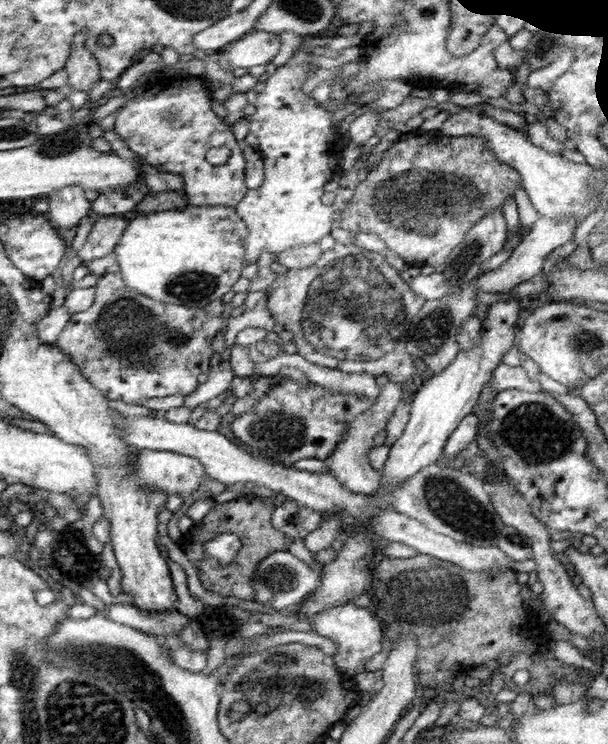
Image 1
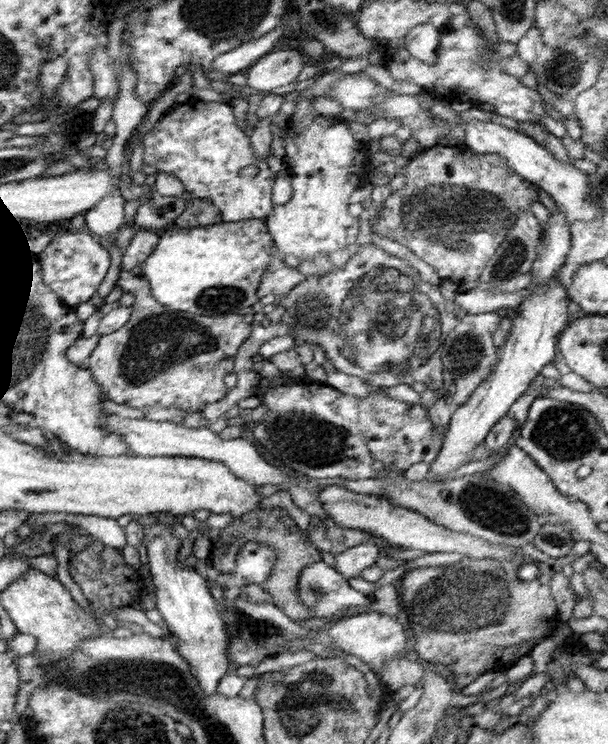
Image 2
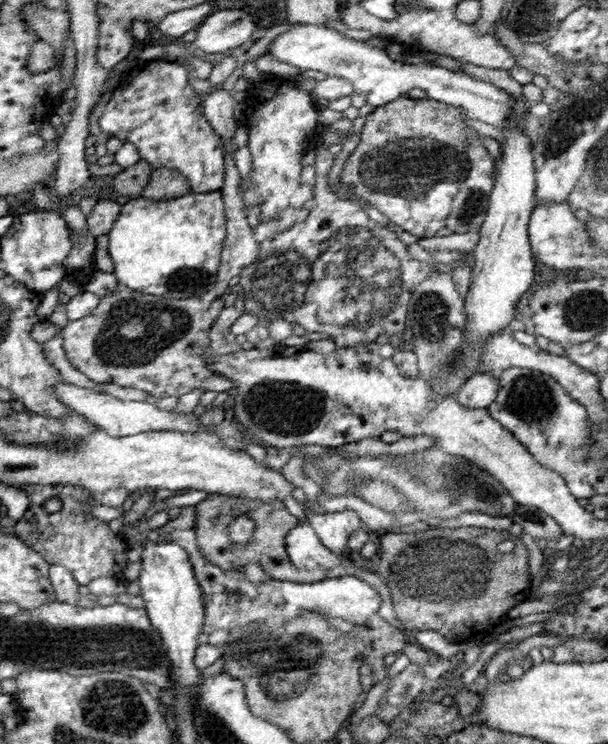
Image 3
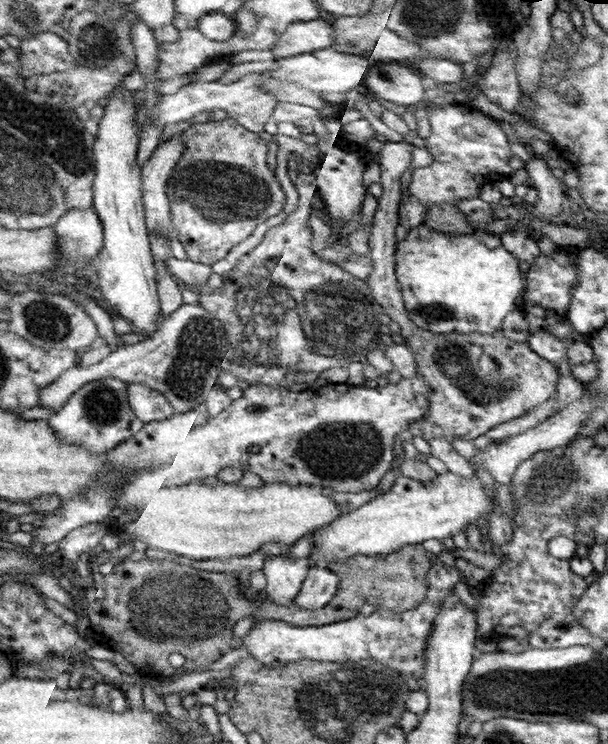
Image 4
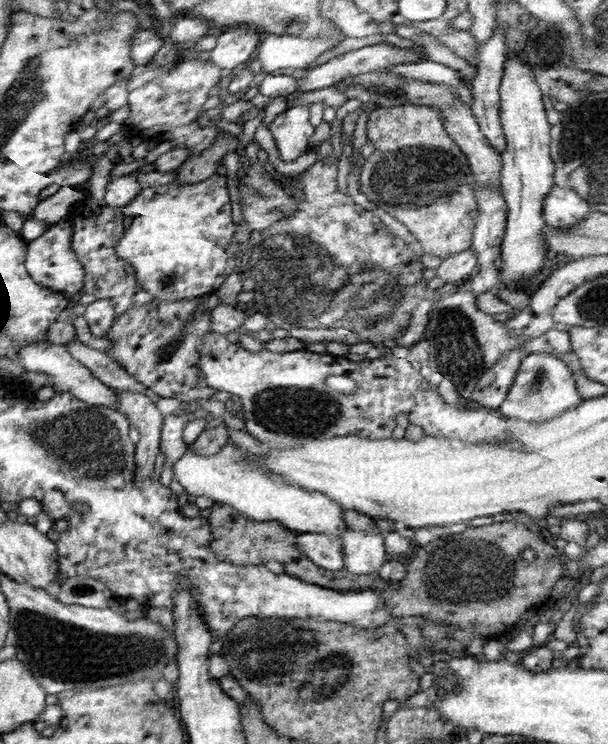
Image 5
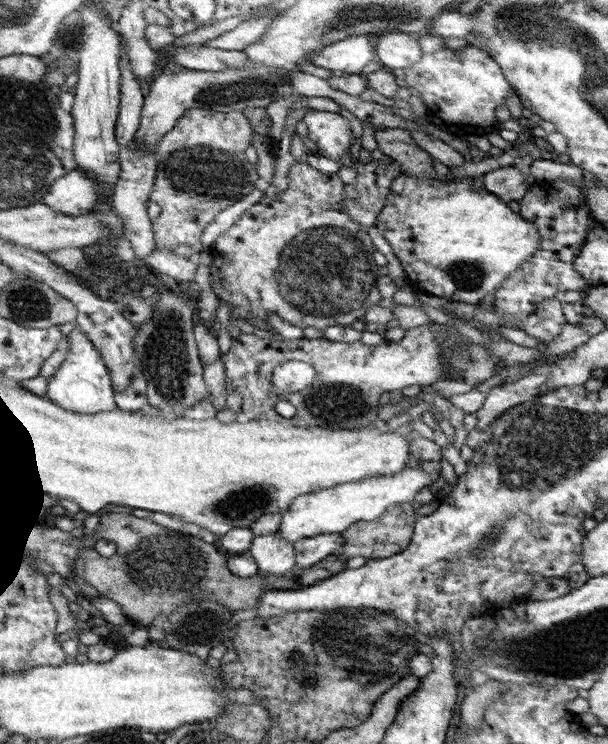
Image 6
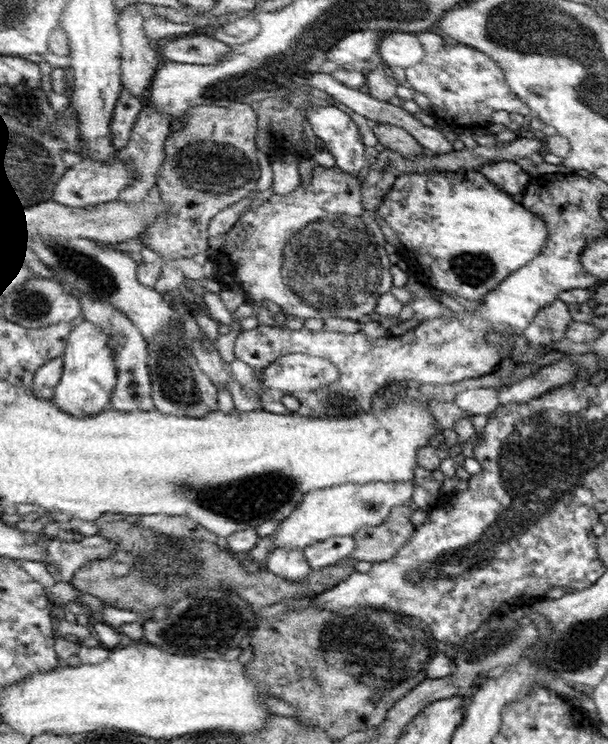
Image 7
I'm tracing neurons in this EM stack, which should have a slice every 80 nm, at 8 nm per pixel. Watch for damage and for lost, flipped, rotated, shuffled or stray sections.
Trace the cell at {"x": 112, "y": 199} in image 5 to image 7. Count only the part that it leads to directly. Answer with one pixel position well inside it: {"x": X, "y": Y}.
{"x": 507, "y": 177}

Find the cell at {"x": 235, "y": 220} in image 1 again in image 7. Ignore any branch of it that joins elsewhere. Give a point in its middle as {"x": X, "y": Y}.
{"x": 460, "y": 233}

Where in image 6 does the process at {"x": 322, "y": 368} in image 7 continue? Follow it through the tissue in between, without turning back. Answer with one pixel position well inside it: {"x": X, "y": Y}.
{"x": 294, "y": 376}

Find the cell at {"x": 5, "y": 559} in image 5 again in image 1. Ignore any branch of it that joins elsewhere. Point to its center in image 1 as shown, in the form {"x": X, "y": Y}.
{"x": 69, "y": 743}

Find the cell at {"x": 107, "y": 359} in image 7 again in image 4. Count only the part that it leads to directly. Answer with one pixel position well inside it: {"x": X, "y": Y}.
{"x": 97, "y": 417}

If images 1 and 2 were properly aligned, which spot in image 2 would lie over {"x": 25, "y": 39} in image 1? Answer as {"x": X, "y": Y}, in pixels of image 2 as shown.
{"x": 53, "y": 65}

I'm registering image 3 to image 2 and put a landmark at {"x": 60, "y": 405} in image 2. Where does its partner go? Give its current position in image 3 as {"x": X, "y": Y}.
{"x": 35, "y": 384}

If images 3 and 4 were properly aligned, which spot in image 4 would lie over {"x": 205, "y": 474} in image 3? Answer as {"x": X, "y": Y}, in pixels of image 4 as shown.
{"x": 417, "y": 522}

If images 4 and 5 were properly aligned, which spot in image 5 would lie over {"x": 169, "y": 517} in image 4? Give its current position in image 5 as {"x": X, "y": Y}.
{"x": 475, "y": 482}

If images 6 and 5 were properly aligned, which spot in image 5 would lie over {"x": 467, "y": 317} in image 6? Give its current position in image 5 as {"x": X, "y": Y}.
{"x": 165, "y": 320}

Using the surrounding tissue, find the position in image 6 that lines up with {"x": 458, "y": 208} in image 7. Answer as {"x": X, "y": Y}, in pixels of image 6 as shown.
{"x": 455, "y": 213}

